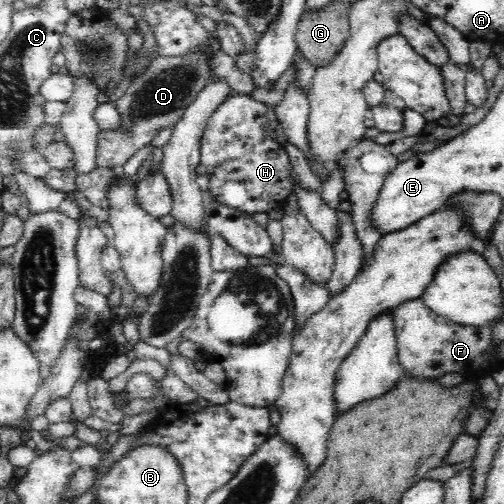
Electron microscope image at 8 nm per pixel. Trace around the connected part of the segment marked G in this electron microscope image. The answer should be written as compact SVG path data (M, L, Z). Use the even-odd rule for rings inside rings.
M333 2L322 10L316 10L316 12L308 10L302 14L302 18L298 22L298 30L295 32L297 50L316 69L330 64L334 56L337 56L338 52L345 46L350 34L349 17L351 9L352 3Z

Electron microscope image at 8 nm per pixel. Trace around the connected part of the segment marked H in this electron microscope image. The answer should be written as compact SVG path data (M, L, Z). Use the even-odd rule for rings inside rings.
M228 95L208 118L202 135L200 164L206 167L209 174L207 190L218 202L247 215L255 212L266 213L269 209L282 207L292 194L294 184L292 165L285 149L286 140L275 106L266 105L248 95Z

